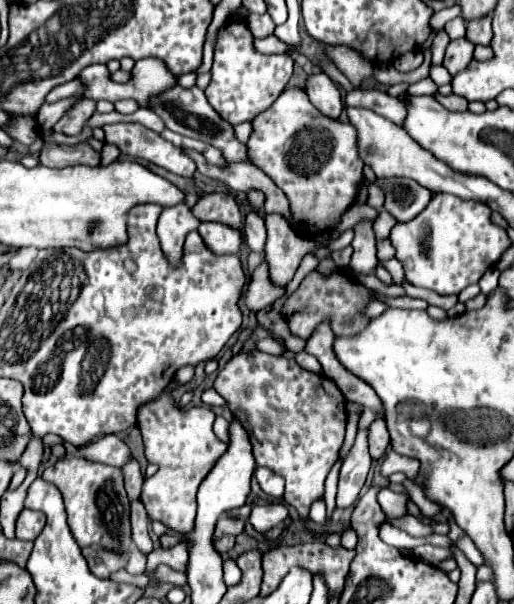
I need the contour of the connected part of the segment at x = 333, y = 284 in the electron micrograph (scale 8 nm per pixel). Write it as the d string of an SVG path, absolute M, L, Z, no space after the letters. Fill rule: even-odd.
M313 271L303 279L299 289L285 301L283 315L289 321L291 333L295 333L303 339L307 339L311 335L311 329L315 329L315 325L319 325L319 319L323 319L323 317L331 317L331 327L335 329L335 335L355 335L369 321L367 317L361 315L361 309L369 301L371 301L369 291L363 285L359 285L357 281L353 281L349 275L337 271L335 275L325 279Z

